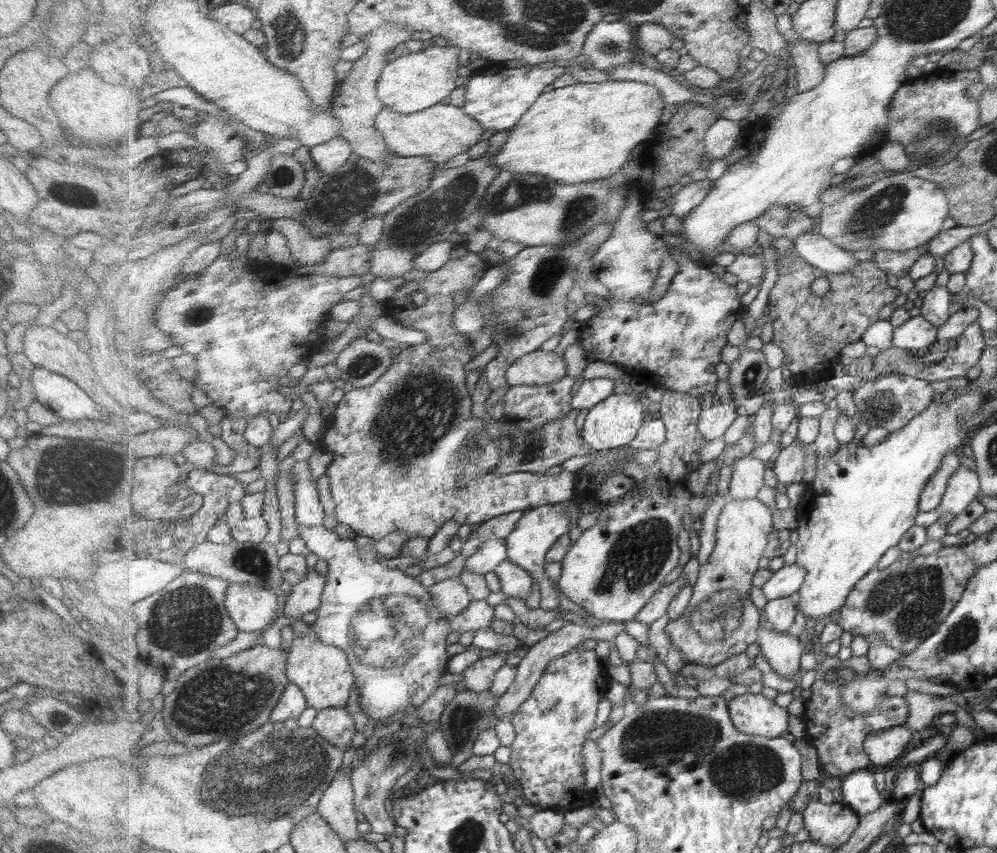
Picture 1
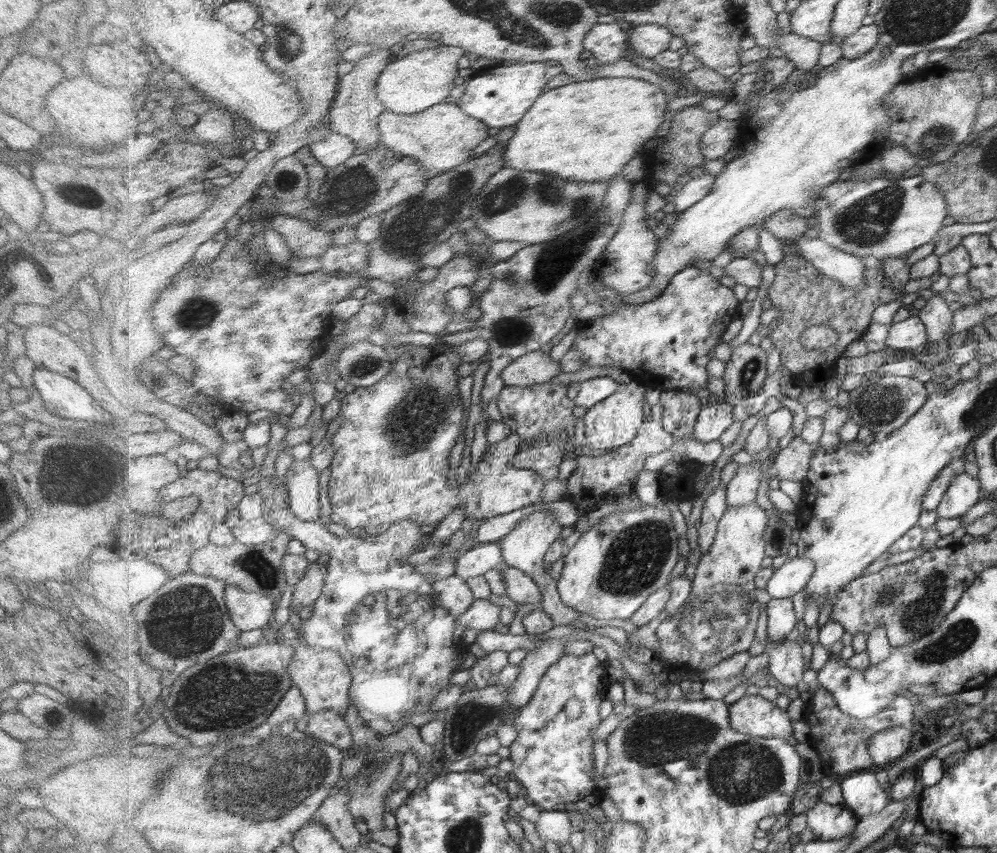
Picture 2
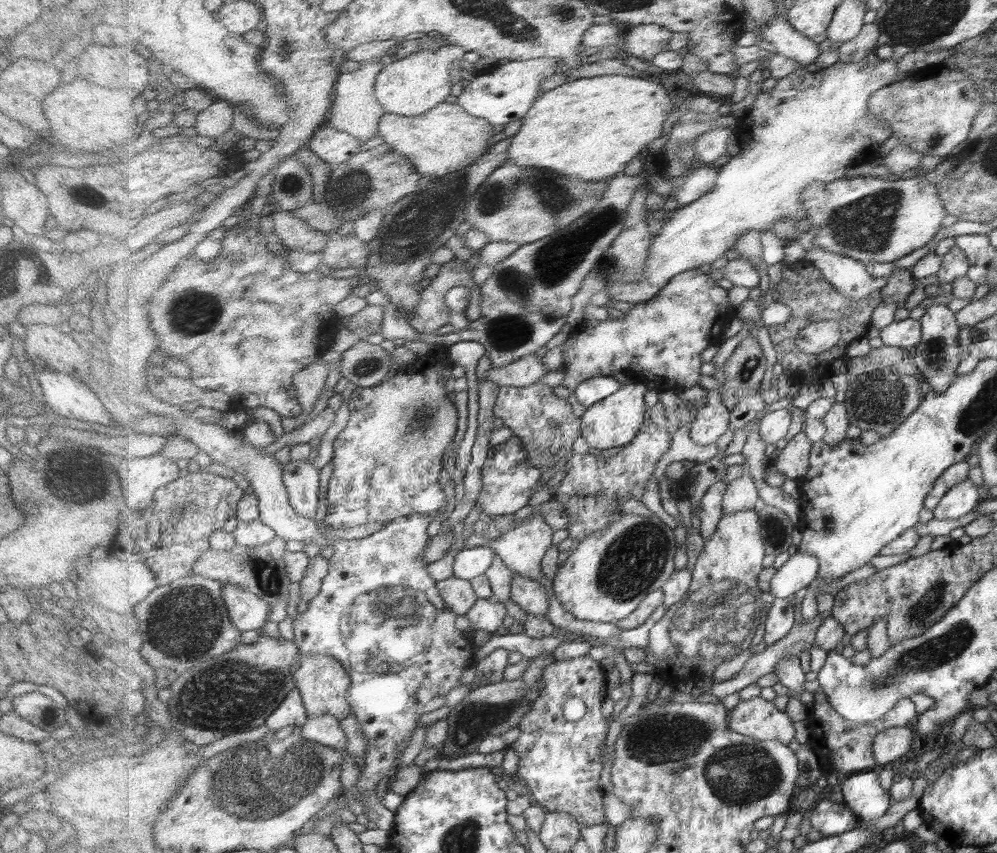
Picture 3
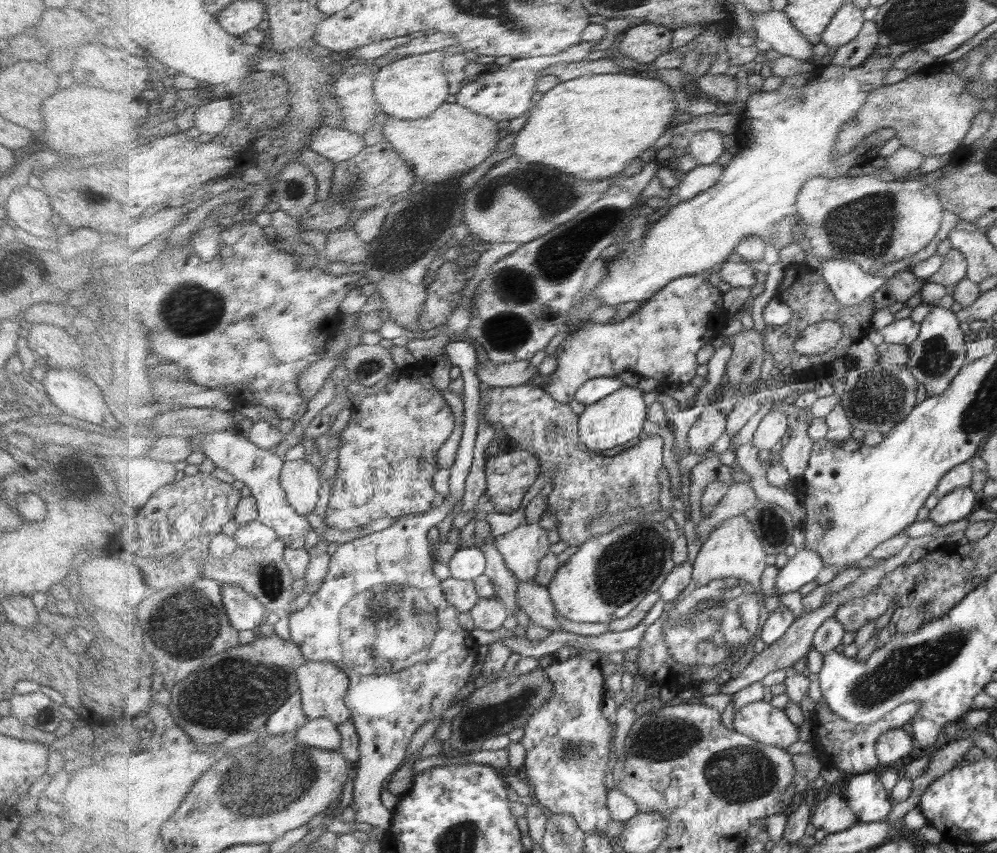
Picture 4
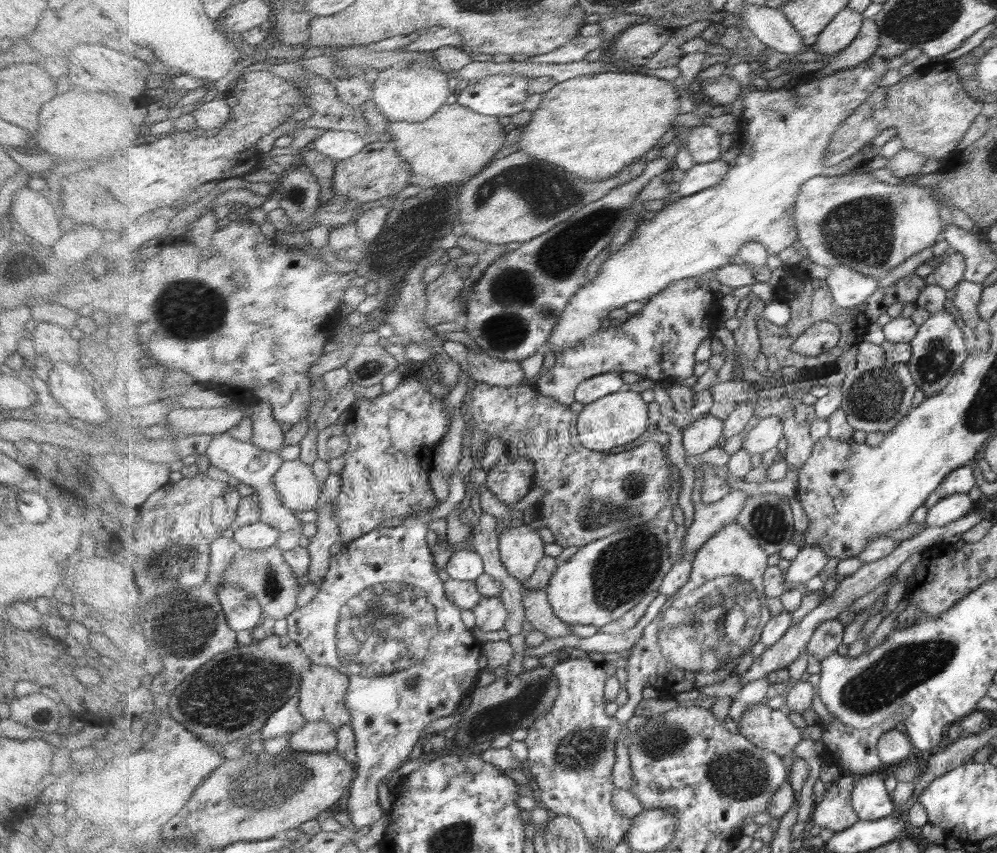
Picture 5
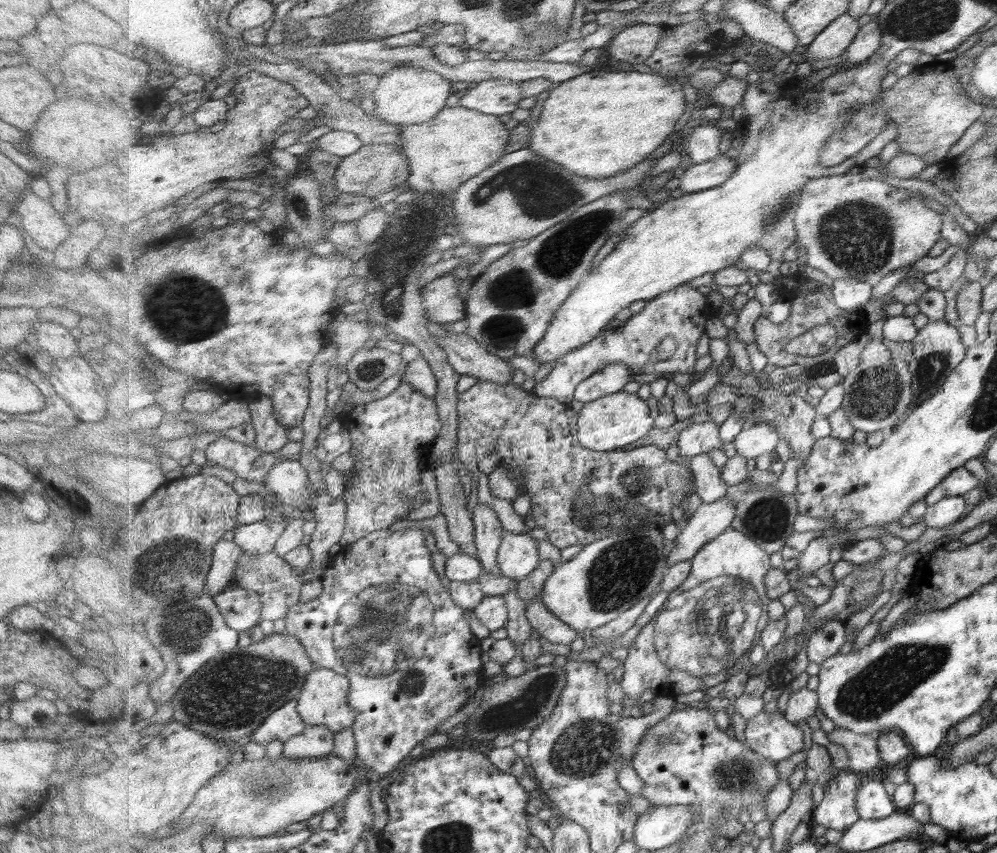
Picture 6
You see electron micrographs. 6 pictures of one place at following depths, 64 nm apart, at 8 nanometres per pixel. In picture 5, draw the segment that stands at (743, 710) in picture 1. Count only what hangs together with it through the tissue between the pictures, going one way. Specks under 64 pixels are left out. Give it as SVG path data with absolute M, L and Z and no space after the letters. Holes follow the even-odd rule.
M766 704L755 706L752 710L743 712L738 726L740 727L740 734L748 737L756 746L783 757L792 755L793 748L804 739L804 730L792 722L792 718L788 716L785 708L773 710Z

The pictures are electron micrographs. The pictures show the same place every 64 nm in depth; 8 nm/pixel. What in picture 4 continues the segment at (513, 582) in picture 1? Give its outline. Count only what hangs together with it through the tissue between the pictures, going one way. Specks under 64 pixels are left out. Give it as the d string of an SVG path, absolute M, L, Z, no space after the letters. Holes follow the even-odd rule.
M535 580L520 581L517 596L519 606L529 616L532 624L553 629L553 632L563 630L548 586L541 585Z

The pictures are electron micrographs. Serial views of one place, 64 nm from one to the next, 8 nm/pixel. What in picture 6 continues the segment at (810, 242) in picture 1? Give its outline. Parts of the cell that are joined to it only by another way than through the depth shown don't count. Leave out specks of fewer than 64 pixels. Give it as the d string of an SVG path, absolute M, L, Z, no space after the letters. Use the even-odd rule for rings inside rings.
M840 277L831 288L836 304L845 311L864 312L873 298L873 286L859 278Z

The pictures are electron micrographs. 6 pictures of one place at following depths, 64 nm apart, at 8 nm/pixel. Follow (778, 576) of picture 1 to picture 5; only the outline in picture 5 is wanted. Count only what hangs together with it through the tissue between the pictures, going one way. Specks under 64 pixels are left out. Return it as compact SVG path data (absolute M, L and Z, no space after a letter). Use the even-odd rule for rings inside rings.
M803 546L785 571L785 582L789 584L805 584L816 578L829 562L829 556L821 546Z

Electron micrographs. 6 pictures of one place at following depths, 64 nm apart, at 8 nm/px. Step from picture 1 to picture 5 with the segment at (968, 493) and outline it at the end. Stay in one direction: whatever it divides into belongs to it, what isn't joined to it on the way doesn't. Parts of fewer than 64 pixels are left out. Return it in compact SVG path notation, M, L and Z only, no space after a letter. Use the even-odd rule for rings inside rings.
M957 493L947 496L929 509L926 524L942 527L967 516L975 508L975 501L969 494Z

